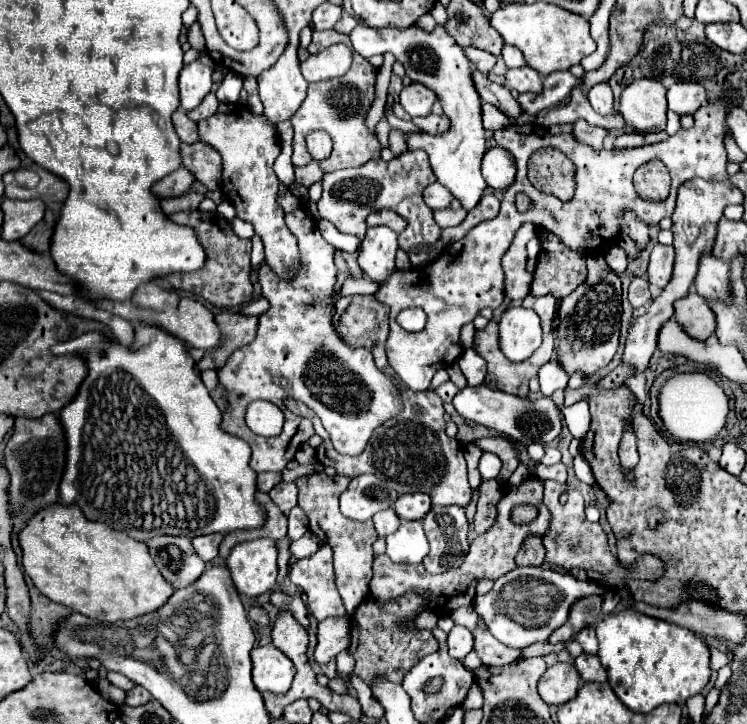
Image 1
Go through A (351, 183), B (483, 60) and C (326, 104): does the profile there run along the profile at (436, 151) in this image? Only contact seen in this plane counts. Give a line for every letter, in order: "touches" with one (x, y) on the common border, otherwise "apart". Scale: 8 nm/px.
A: touches (428, 160)
B: touches (468, 59)
C: touches (359, 54)

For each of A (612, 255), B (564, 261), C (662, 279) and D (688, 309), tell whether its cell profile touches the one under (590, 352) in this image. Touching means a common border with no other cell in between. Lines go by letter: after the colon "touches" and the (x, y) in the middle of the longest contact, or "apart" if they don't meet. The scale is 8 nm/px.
A: touches (609, 266)
B: touches (581, 282)
C: apart
D: apart

